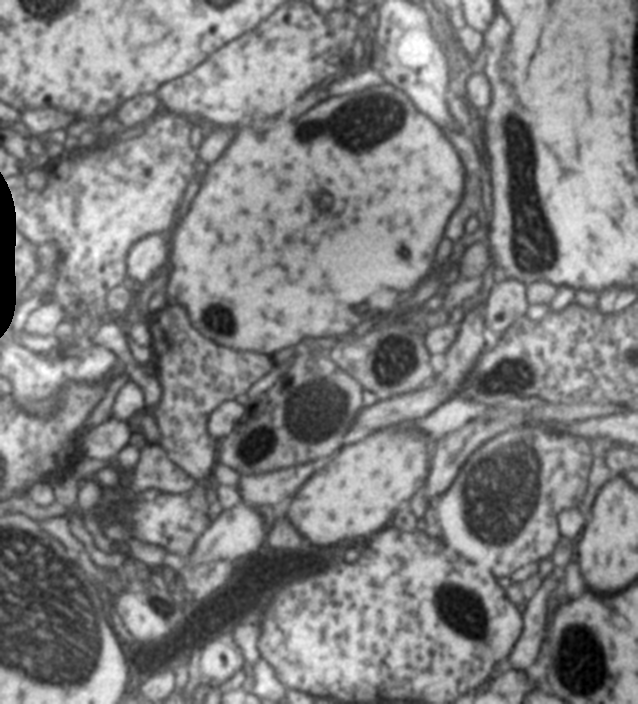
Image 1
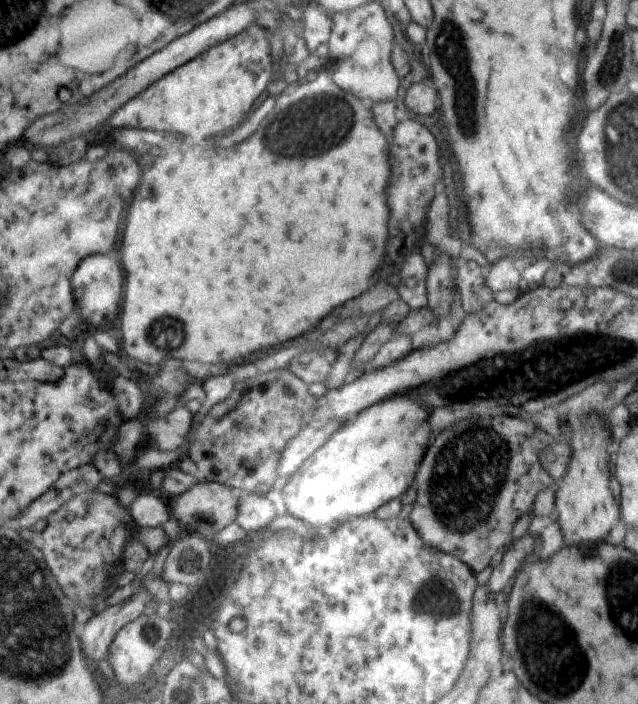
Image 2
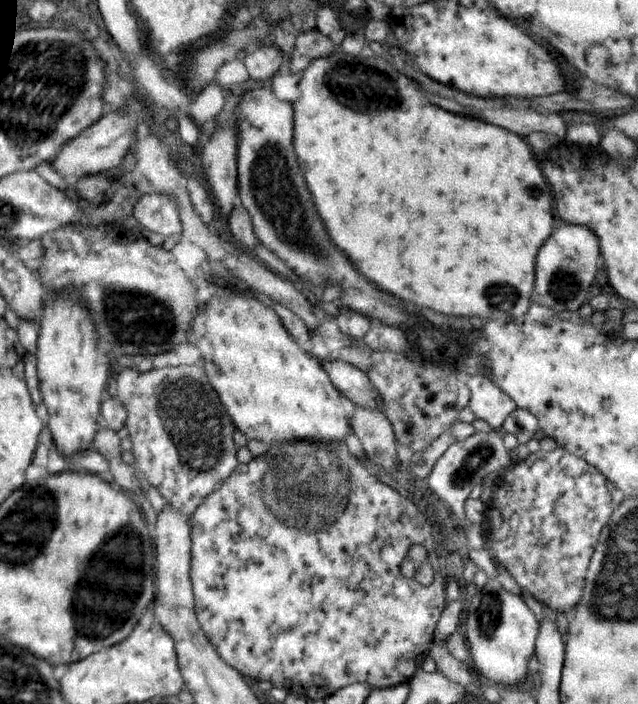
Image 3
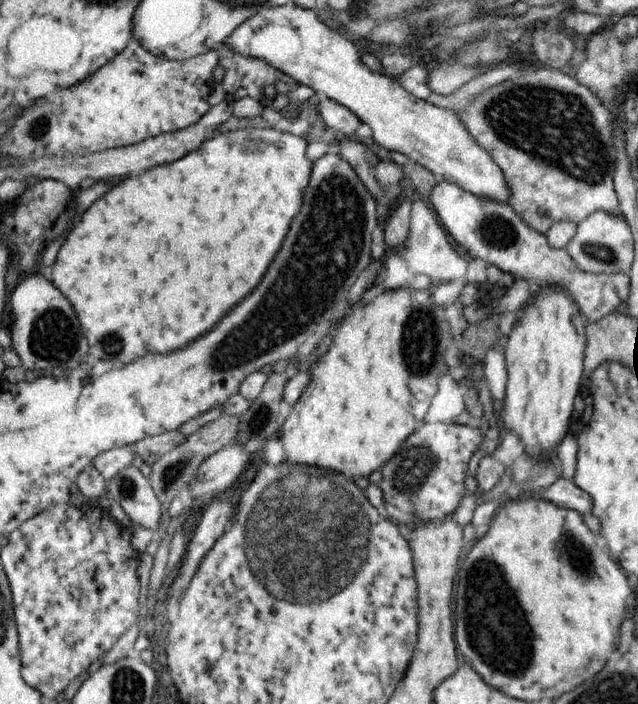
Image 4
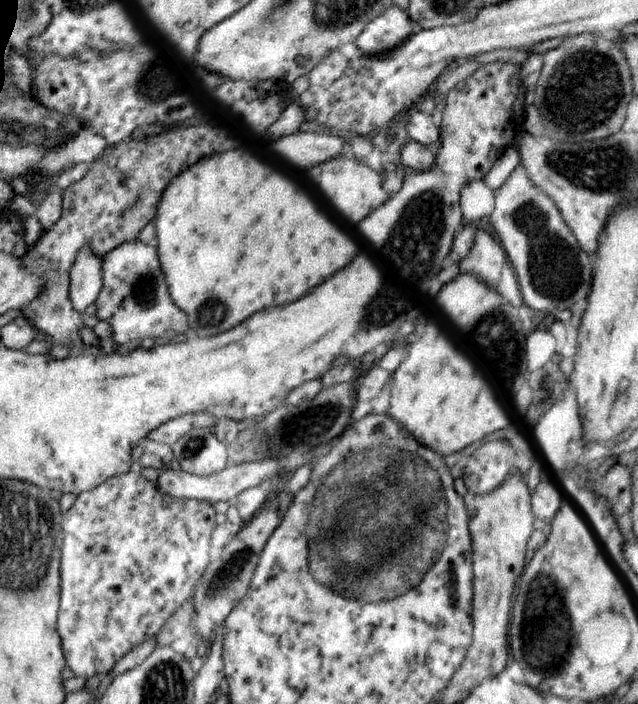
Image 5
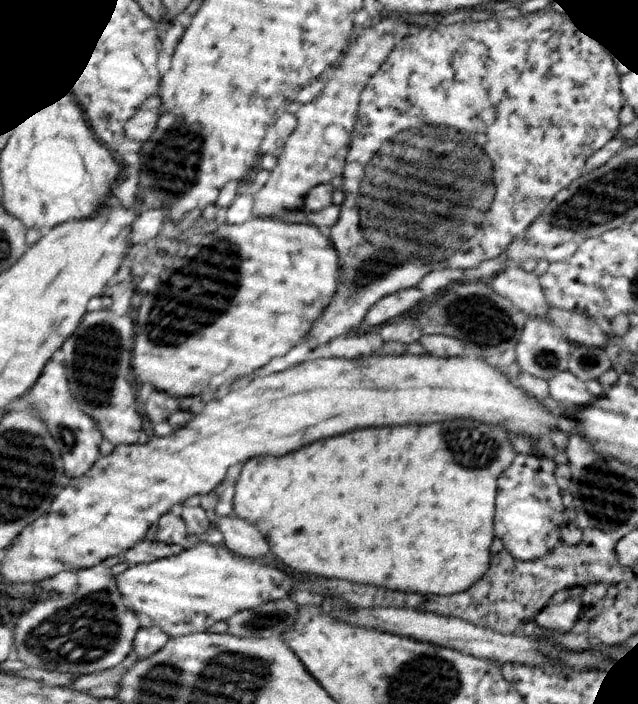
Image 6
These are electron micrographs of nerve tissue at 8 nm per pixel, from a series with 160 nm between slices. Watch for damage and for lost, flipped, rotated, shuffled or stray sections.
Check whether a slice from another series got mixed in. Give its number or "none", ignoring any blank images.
none

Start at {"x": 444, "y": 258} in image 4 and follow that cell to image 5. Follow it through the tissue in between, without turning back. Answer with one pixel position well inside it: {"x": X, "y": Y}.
{"x": 486, "y": 256}

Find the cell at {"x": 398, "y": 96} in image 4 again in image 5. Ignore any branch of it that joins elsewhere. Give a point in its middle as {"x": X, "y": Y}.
{"x": 390, "y": 28}

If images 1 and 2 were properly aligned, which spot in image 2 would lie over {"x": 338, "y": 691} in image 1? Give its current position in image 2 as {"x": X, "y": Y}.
{"x": 316, "y": 699}

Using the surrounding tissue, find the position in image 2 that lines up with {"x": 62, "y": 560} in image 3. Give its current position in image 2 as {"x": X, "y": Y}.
{"x": 585, "y": 615}

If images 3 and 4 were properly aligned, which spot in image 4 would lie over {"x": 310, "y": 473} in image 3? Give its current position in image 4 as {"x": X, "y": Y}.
{"x": 305, "y": 525}

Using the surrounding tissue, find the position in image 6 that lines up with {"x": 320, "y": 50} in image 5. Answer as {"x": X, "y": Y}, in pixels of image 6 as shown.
{"x": 206, "y": 639}

